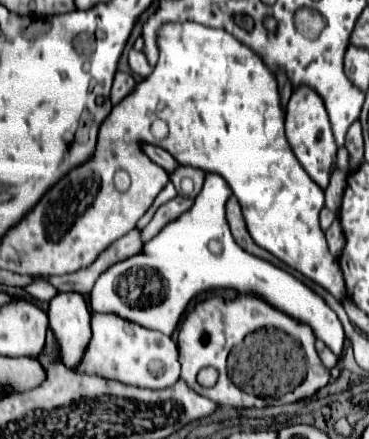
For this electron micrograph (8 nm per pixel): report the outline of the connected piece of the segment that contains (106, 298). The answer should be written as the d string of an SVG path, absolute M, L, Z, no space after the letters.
M209 173L205 179L205 185L201 189L201 193L195 199L195 205L183 213L179 219L171 221L169 225L165 225L161 229L161 233L157 233L151 241L145 243L143 253L129 257L127 261L121 261L117 265L113 265L111 269L107 269L95 283L93 291L91 291L91 307L93 311L99 313L117 313L119 317L127 317L129 321L135 321L147 329L157 329L161 333L171 335L181 319L181 313L185 311L187 303L201 291L207 289L225 289L225 287L233 287L239 293L245 291L253 291L259 297L263 297L267 303L279 307L279 311L295 317L301 323L311 325L311 329L315 331L315 335L335 353L341 355L343 349L343 341L345 341L345 333L343 327L335 315L335 311L313 291L309 289L305 283L301 283L299 279L295 279L293 275L289 275L287 271L271 265L269 261L263 261L247 251L243 251L235 239L231 237L231 231L227 227L225 221L225 203L231 197L231 189L229 185L223 181L223 177Z

